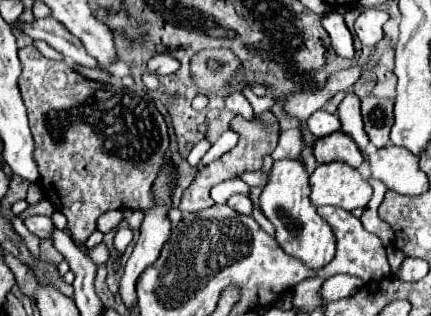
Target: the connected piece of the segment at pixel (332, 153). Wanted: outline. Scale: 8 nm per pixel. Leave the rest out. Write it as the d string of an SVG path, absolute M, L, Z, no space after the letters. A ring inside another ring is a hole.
M335 131L327 137L321 137L313 145L313 155L319 163L331 163L331 161L343 161L351 167L361 167L367 159L359 151L357 143L351 139L351 135L343 131Z

